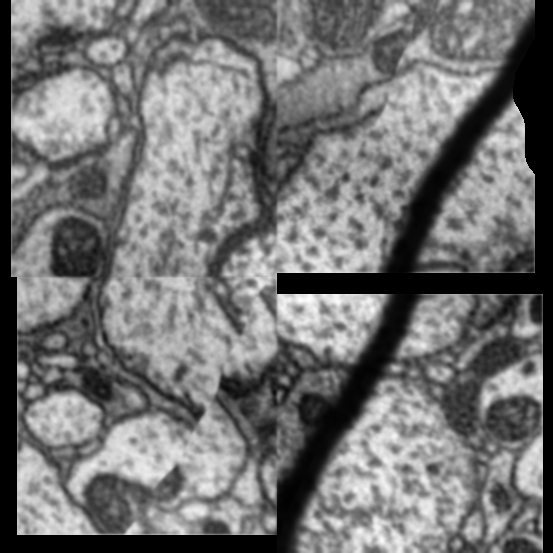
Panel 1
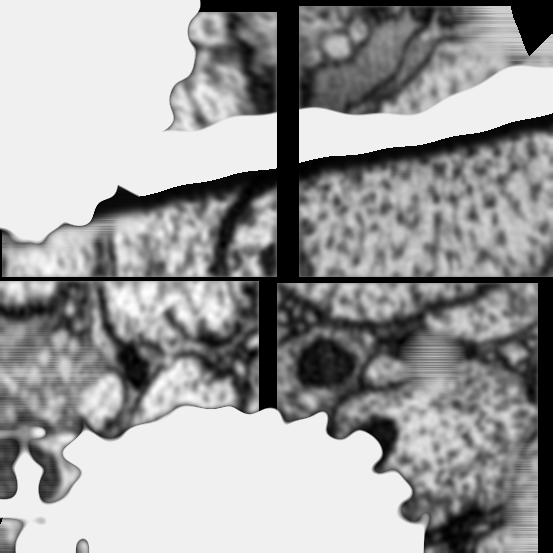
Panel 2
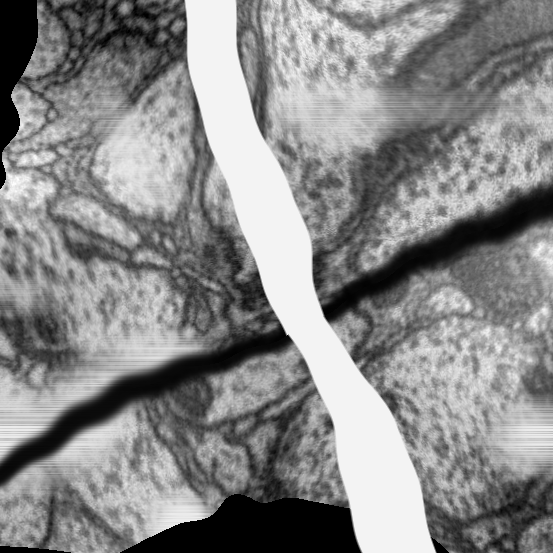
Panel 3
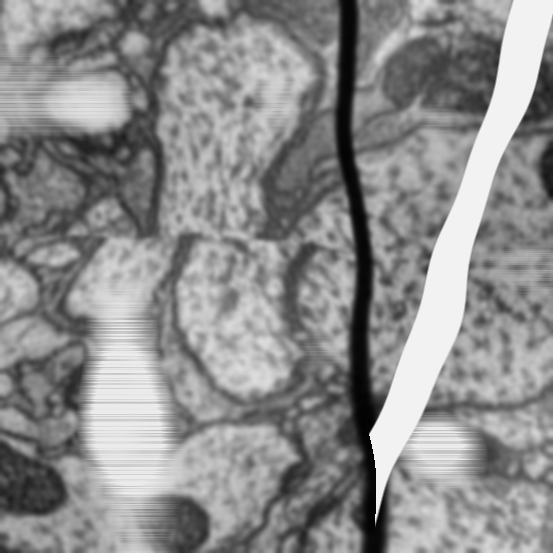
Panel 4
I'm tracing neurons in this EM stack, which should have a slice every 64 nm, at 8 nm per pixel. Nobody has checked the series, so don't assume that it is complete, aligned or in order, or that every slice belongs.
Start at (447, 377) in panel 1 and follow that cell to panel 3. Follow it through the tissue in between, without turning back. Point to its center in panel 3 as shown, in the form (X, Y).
(536, 325)

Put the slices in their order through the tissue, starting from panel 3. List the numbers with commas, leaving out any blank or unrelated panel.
3, 4, 2, 1

